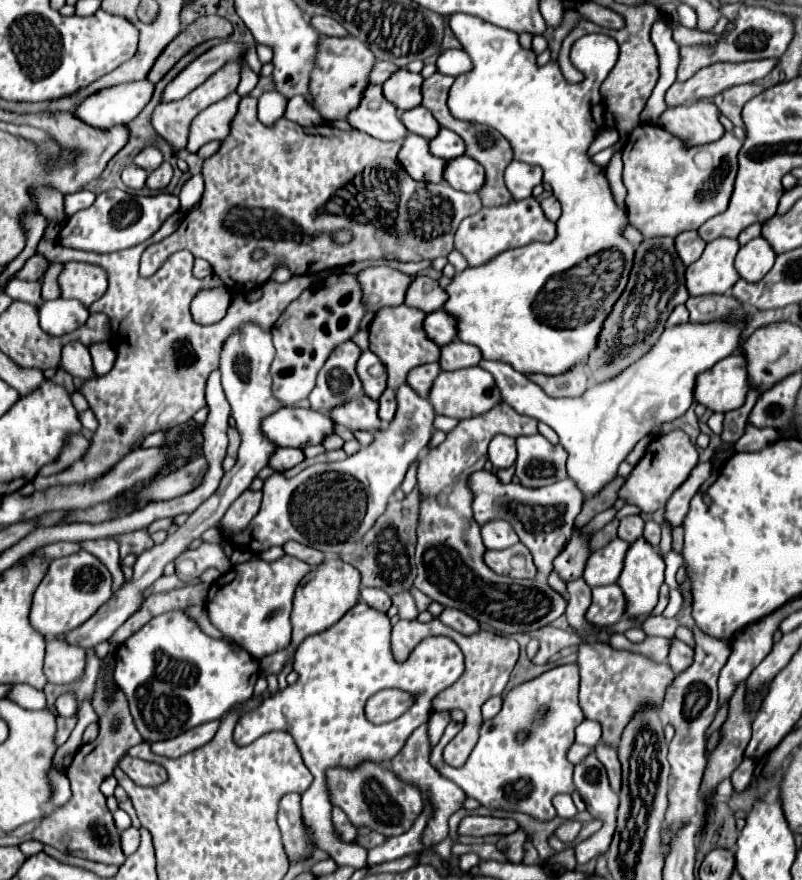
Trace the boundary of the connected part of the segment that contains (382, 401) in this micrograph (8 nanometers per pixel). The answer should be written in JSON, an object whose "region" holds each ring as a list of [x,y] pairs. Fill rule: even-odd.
{"region":[[[386,388],[382,392],[382,396],[378,398],[378,404],[380,404],[380,410],[378,410],[378,416],[382,420],[382,426],[390,424],[392,422],[392,416],[396,414],[396,394],[392,388]]]}

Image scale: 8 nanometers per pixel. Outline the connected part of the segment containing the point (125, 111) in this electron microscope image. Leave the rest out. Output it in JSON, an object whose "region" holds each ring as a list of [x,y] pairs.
{"region":[[[148,80],[116,84],[84,98],[74,108],[74,116],[92,128],[110,130],[136,118],[136,114],[140,114],[150,100],[152,90],[154,84]]]}

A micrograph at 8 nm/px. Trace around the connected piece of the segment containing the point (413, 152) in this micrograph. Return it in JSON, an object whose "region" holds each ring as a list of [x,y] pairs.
{"region":[[[408,134],[398,152],[398,162],[414,180],[442,182],[444,160],[428,152],[428,140],[416,134]]]}

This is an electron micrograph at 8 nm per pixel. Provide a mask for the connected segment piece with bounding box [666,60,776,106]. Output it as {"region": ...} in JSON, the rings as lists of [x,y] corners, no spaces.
{"region":[[[754,60],[754,62],[740,63],[716,63],[700,74],[694,74],[686,82],[674,82],[666,92],[666,104],[668,106],[680,106],[702,98],[712,98],[720,94],[722,90],[746,82],[756,82],[764,78],[772,68],[776,66],[776,60]]]}

